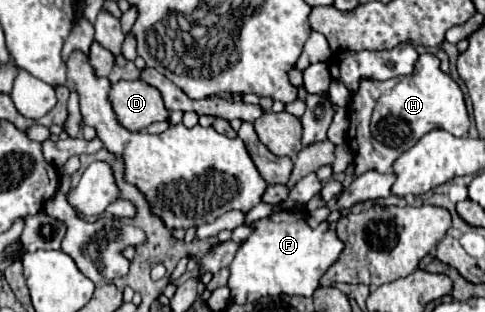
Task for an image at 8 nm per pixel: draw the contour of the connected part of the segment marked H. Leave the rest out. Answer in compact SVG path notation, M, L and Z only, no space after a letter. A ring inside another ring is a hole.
M431 53L419 55L413 73L407 77L393 78L385 83L367 81L367 79L361 81L359 91L351 97L347 113L351 119L347 131L347 145L353 152L355 175L363 175L367 171L387 173L393 161L401 153L411 149L431 129L443 129L455 137L465 137L469 131L469 115L465 109L463 91L449 75L441 73L439 59ZM369 119L371 119L373 145L369 137Z

